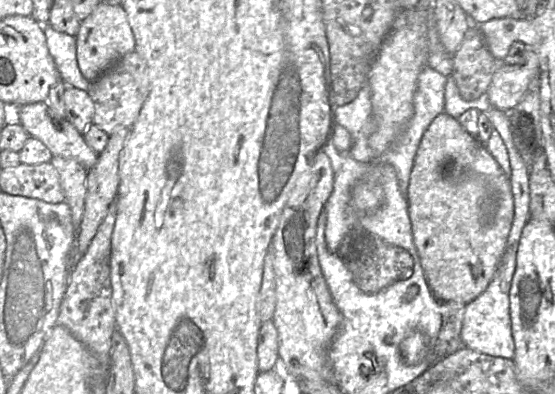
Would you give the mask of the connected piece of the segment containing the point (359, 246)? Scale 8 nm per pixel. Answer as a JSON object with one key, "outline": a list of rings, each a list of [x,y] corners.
{"outline":[[[350,233],[336,253],[351,272],[354,283],[365,293],[378,293],[395,281],[408,279],[412,274],[413,260],[407,250],[368,233]]]}

